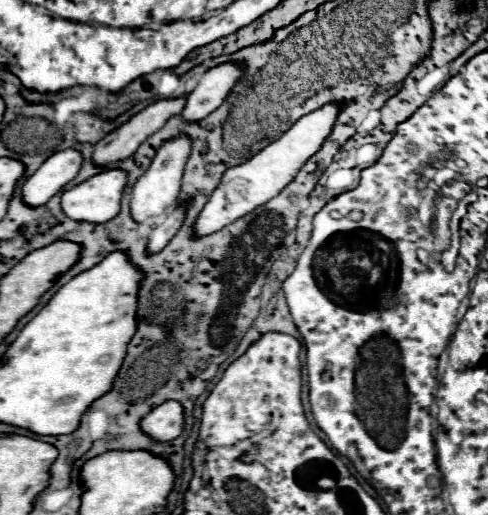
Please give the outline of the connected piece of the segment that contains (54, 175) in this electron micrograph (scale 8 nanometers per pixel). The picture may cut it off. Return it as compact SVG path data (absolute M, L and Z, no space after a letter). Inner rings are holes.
M61 150L57 154L51 154L39 170L29 176L21 188L23 202L31 208L47 204L51 196L55 196L65 184L69 184L79 168L81 168L81 154L77 150Z

